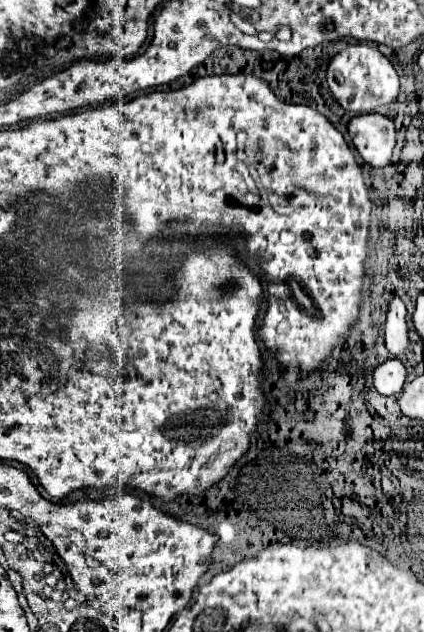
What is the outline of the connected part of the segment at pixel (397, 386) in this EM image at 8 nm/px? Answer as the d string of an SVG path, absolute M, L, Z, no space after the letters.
M391 359L381 363L375 373L373 373L373 381L375 381L375 389L381 395L397 395L407 379L407 369L399 359Z

